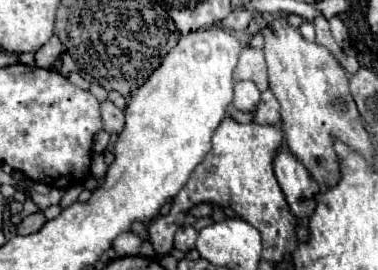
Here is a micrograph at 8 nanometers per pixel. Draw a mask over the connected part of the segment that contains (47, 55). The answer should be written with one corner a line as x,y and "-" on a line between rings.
53,35
53,39
45,45
45,47
41,47
41,51
37,51
35,53
35,61
37,61
37,65
39,67
43,67
43,69
53,69
53,63
59,59
59,53
61,53
61,43
59,43
59,39

